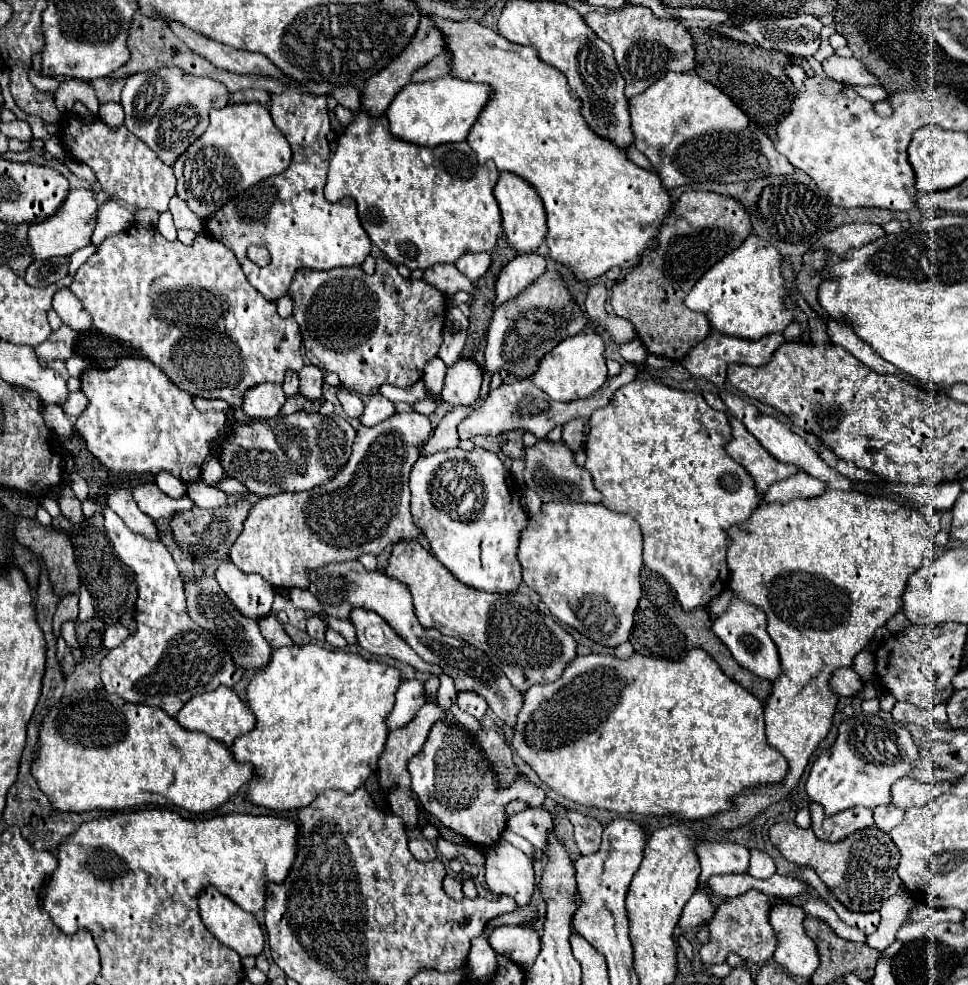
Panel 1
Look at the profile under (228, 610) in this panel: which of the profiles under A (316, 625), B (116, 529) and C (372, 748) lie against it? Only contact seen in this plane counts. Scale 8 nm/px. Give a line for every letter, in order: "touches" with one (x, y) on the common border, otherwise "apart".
A: apart
B: touches (192, 617)
C: touches (268, 662)

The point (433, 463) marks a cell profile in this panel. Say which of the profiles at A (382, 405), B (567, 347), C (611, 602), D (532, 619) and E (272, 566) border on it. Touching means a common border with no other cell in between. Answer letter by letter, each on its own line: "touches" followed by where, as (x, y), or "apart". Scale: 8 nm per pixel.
A: apart
B: apart
C: touches (518, 549)
D: touches (463, 582)
E: touches (410, 496)

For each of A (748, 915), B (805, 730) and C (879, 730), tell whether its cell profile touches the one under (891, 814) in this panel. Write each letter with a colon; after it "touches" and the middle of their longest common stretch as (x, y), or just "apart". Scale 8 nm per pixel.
A: apart
B: apart
C: touches (881, 805)

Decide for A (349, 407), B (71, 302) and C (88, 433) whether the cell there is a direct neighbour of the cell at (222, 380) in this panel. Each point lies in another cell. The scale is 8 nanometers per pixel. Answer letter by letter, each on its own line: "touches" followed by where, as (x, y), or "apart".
A: apart
B: touches (83, 307)
C: touches (167, 376)

